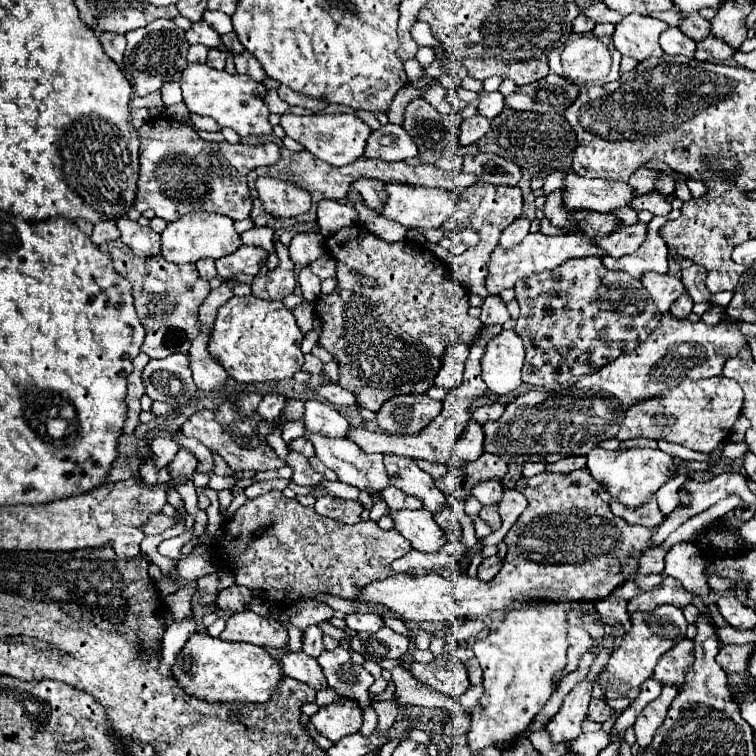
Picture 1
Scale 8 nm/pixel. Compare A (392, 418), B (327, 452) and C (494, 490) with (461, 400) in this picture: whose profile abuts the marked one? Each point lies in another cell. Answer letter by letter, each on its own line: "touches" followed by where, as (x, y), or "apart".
A: touches (413, 432)
B: touches (361, 448)
C: apart

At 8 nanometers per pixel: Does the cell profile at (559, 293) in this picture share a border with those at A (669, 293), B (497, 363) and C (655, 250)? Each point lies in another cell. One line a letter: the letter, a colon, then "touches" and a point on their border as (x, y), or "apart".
A: touches (650, 296)
B: touches (524, 352)
C: touches (619, 270)

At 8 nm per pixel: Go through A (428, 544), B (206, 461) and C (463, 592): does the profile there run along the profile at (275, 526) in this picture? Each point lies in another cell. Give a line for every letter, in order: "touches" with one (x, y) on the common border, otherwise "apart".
A: touches (403, 536)
B: apart
C: touches (373, 582)

